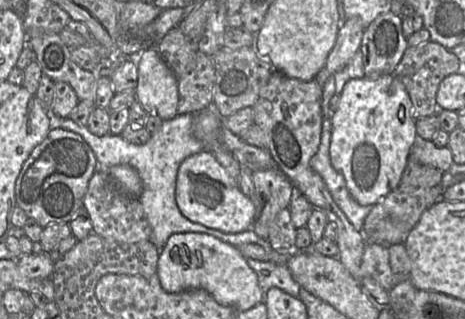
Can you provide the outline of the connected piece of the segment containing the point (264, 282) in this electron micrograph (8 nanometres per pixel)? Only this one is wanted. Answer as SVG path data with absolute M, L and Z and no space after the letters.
M246 258L248 265L256 272L258 283L263 291L263 302L267 291L277 287L286 293L299 297L300 285L293 279L286 265L270 261L261 261L255 258Z

